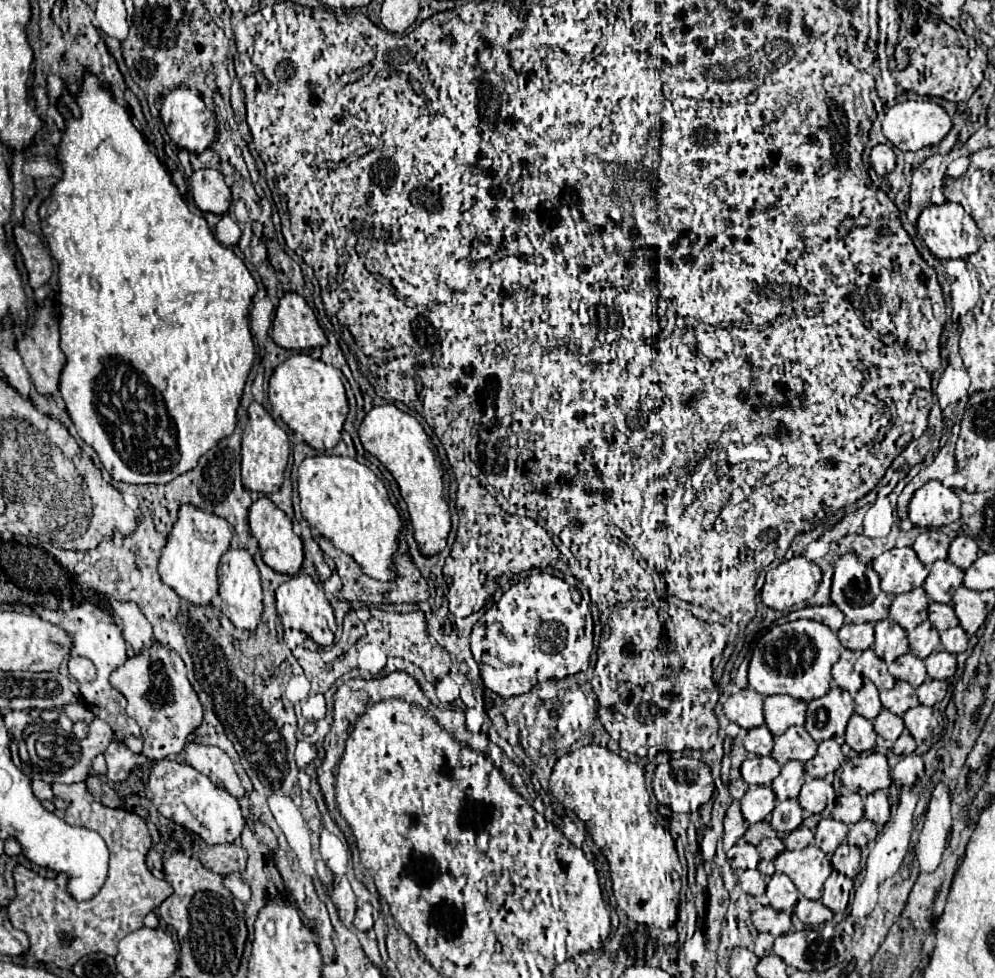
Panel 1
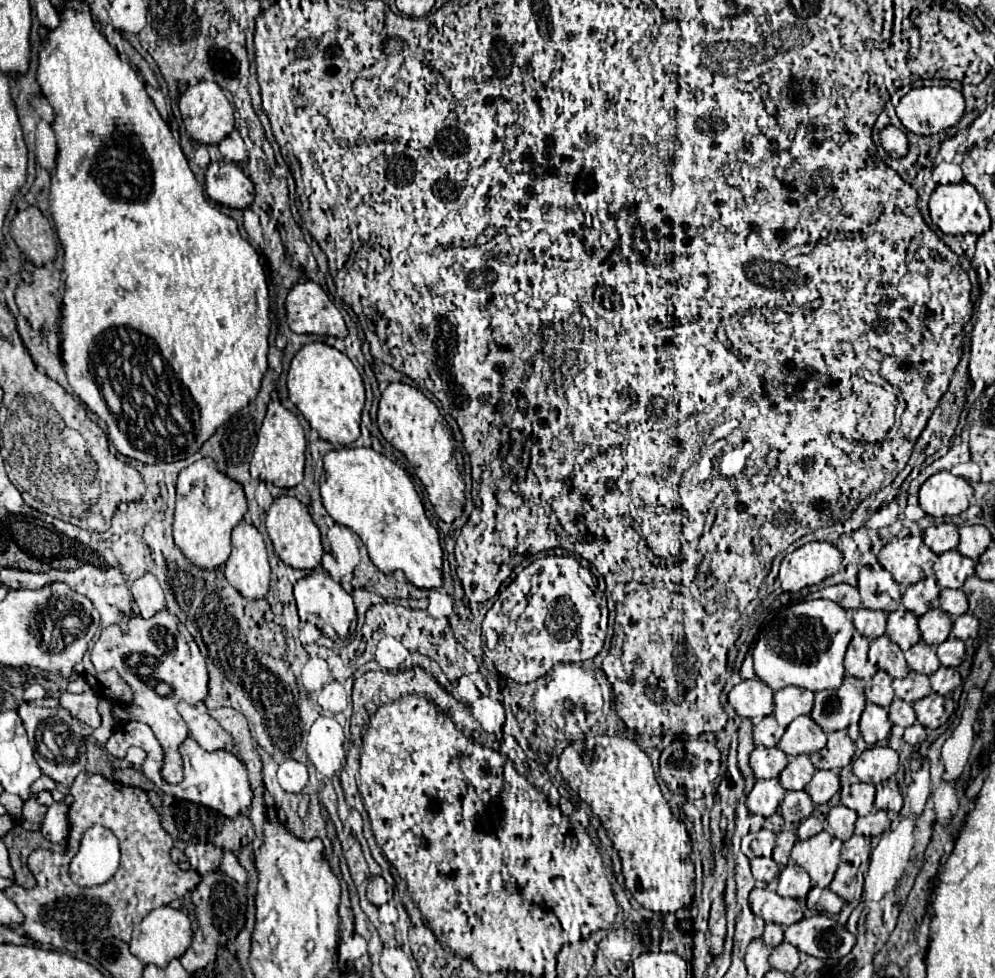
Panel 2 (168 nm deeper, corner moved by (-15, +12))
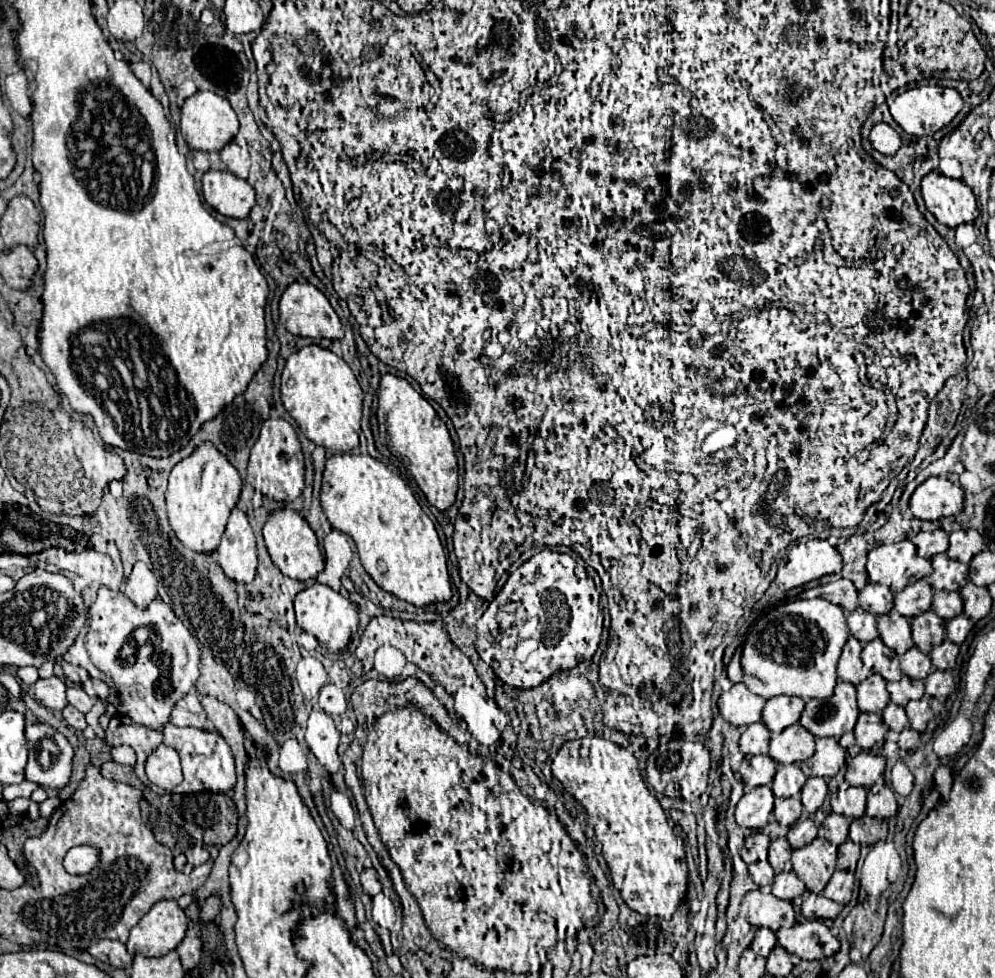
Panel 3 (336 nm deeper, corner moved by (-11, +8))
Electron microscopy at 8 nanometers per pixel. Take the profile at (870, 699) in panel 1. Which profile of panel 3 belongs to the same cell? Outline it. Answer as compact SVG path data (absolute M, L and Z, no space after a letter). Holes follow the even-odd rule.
M872 674L870 678L866 678L856 686L856 690L860 712L882 712L890 702L886 680L880 674Z

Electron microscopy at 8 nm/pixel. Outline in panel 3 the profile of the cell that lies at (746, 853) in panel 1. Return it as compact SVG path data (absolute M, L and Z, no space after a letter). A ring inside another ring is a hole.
M756 832L745 839L740 855L744 862L750 865L758 860L766 860L769 846L770 838L760 832Z

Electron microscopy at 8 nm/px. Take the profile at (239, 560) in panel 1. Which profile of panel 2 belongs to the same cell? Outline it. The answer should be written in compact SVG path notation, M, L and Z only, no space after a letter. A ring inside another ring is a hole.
M240 522L232 530L232 552L224 576L248 600L258 600L268 594L270 564L264 538L256 526Z

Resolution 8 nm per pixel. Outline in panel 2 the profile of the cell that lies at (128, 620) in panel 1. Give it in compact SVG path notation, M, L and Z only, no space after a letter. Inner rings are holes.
M144 574L134 580L130 590L142 618L152 618L158 610L164 608L164 592L152 574Z

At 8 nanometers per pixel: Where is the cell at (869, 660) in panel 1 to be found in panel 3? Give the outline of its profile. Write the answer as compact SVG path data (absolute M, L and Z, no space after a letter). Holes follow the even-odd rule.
M876 638L864 646L862 662L864 662L864 666L868 666L872 672L880 674L888 682L898 682L902 678L896 652L890 650L880 638Z

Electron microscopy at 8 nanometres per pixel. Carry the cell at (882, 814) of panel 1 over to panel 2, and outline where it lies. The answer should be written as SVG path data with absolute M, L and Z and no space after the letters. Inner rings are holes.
M888 778L880 784L876 784L876 802L874 802L874 806L878 810L892 810L896 814L902 810L902 794L900 794L900 788L898 788L894 778Z

